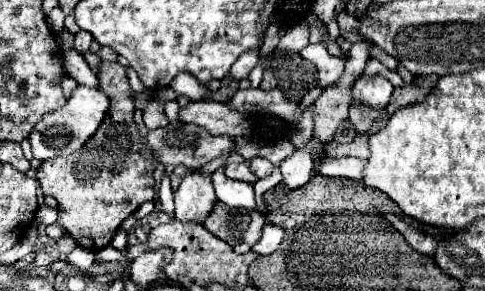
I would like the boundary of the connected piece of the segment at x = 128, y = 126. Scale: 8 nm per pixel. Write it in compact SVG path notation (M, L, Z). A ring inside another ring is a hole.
M104 60L98 68L98 80L99 87L110 98L110 108L108 108L106 118L102 120L102 126L96 130L96 134L90 138L90 142L86 142L86 146L82 146L82 150L76 150L72 156L66 156L66 158L44 160L36 172L42 192L48 196L54 196L58 200L58 212L60 212L58 224L64 226L66 234L72 236L78 242L78 246L84 246L90 250L100 250L100 248L108 246L114 232L122 224L122 220L128 218L134 210L138 210L140 204L154 198L154 184L156 184L154 176L152 176L152 172L154 172L152 160L146 160L140 154L142 138L134 124L134 98L132 98L132 90L124 68L118 62Z

